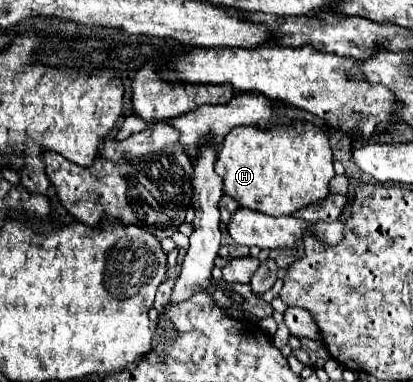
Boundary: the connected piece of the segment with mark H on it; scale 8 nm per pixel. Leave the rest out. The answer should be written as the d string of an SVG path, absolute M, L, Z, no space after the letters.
M310 123L266 129L234 127L218 151L216 173L224 179L222 193L236 199L240 207L268 215L292 215L330 195L328 183L334 177L332 149L328 137Z

